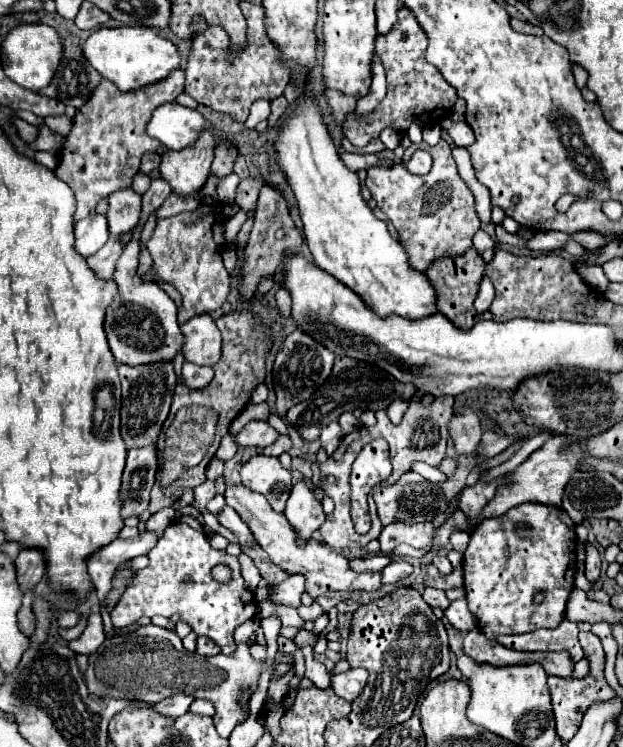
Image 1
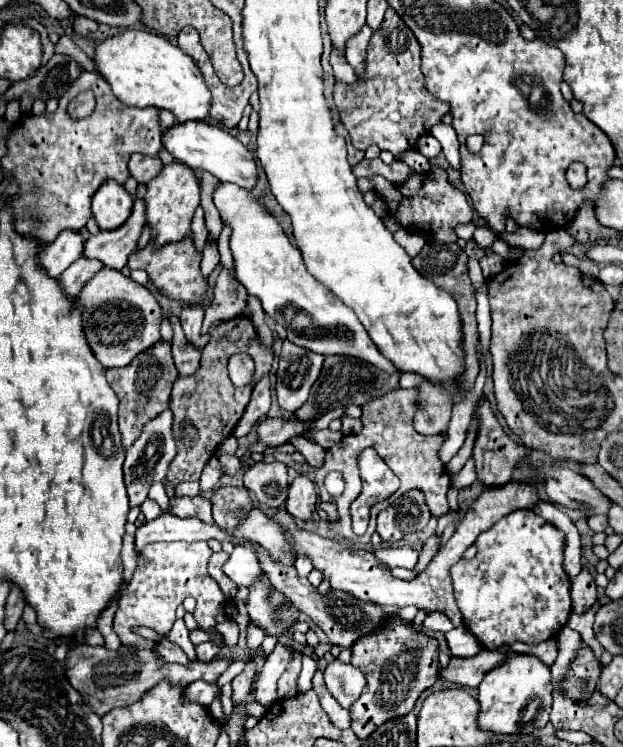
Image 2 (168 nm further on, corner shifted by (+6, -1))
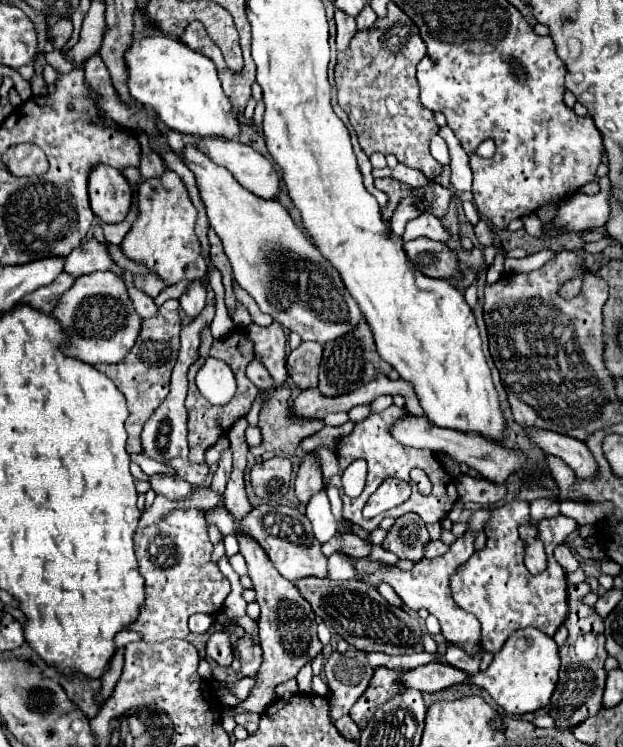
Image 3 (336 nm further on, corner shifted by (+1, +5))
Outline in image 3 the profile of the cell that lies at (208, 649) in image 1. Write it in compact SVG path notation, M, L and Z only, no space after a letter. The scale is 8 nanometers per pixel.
M225 632L211 634L207 642L207 656L213 658L219 666L231 666L233 662L233 650L231 650L231 638Z

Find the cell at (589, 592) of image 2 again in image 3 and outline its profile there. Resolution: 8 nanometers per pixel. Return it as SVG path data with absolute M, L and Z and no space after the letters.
M587 582L569 588L569 614L567 620L563 622L569 630L569 636L565 644L559 648L561 670L559 670L555 692L549 702L549 716L555 720L555 728L559 730L571 730L575 728L575 724L581 724L581 720L587 720L601 710L601 698L603 698L605 674L607 674L603 668L603 662L607 658L605 626L603 620L595 614L595 610L581 602L583 596L589 592L591 588Z

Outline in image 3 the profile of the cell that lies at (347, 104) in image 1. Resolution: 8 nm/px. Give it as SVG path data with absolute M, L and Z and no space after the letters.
M335 8L335 22L337 22L337 50L341 52L341 50L347 48L347 44L355 36L357 24L355 24L355 18L353 16L345 14L339 8Z

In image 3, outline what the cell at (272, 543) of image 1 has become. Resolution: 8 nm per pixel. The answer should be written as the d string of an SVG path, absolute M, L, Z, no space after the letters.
M477 510L473 512L471 520L469 520L469 532L463 536L463 538L457 538L455 544L451 544L451 550L441 556L441 558L435 558L435 560L421 560L413 566L413 570L399 570L399 568L389 568L385 566L383 562L367 562L365 558L349 558L353 568L359 570L363 574L363 580L371 586L377 586L379 582L387 582L393 586L393 590L399 594L399 598L403 600L403 604L411 610L419 610L419 608L425 608L429 610L441 624L441 634L445 636L445 640L453 646L459 646L461 650L465 650L469 656L477 656L481 652L481 628L479 628L479 620L465 612L463 608L459 608L453 600L453 594L451 594L451 588L449 588L449 578L453 576L453 572L467 560L471 558L471 554L475 552L473 546L473 538L477 534L477 530L481 530L485 526L485 522L489 520L491 516L491 510Z

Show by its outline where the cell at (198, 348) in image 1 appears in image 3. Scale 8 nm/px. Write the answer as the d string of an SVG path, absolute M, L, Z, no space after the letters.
M193 280L185 288L179 302L181 302L181 308L185 310L187 316L195 318L195 316L201 314L201 310L205 308L205 294L207 294L207 290L205 290L205 284L201 280Z

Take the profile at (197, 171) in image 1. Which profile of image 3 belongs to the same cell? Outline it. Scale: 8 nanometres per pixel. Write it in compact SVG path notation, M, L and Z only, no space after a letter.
M165 170L163 176L139 184L139 216L123 238L121 250L129 260L143 264L151 274L159 276L165 286L203 278L207 274L207 264L199 254L195 218L197 210L187 196L185 184L173 170Z

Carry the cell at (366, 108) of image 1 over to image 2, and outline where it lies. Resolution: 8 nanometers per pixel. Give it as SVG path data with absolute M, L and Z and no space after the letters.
M364 26L364 30L358 36L354 36L354 40L350 38L348 40L350 44L346 44L346 60L354 68L360 80L364 80L364 72L366 72L366 50L368 50L370 36L372 36L372 30Z

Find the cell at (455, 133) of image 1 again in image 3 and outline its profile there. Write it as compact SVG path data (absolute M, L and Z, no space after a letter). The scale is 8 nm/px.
M449 126L439 128L437 132L449 146L449 154L451 154L451 184L453 188L459 192L469 192L472 188L472 171L469 168L469 156L467 152L461 148L459 140L455 138L455 134L451 132Z

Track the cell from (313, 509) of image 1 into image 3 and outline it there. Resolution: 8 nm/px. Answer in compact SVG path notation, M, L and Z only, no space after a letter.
M317 450L309 452L307 458L301 460L297 480L295 480L295 494L301 504L307 504L313 494L317 494L323 488L323 478L321 478L321 466L317 462Z

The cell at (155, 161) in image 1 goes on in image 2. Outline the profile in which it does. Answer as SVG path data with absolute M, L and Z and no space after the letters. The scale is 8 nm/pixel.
M132 154L130 156L130 174L138 182L150 182L160 170L162 162L158 156L144 156L144 154Z

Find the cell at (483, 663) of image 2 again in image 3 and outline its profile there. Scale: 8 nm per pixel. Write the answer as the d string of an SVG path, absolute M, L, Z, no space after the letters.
M429 662L425 666L405 672L399 680L403 688L415 688L421 692L439 692L459 682L465 682L467 674L443 662Z

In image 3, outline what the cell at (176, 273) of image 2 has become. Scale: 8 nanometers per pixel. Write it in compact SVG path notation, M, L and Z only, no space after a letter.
M147 274L146 276L134 275L133 284L135 284L135 288L139 288L141 292L145 292L151 298L155 298L165 288L165 284L161 284L161 280L153 274Z

